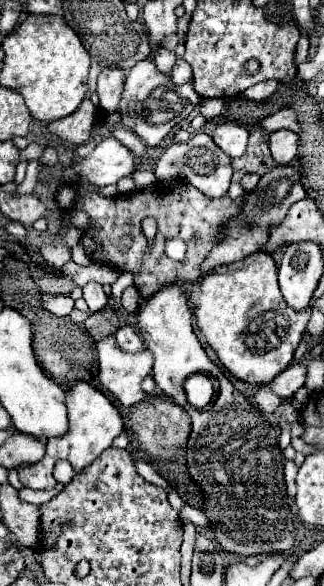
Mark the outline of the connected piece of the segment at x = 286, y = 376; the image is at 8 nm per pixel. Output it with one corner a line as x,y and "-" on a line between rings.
296,363
296,365
290,365
286,371
282,371
272,383
270,387
274,389
274,393
282,399
288,399
292,397
306,381
306,365
302,363

